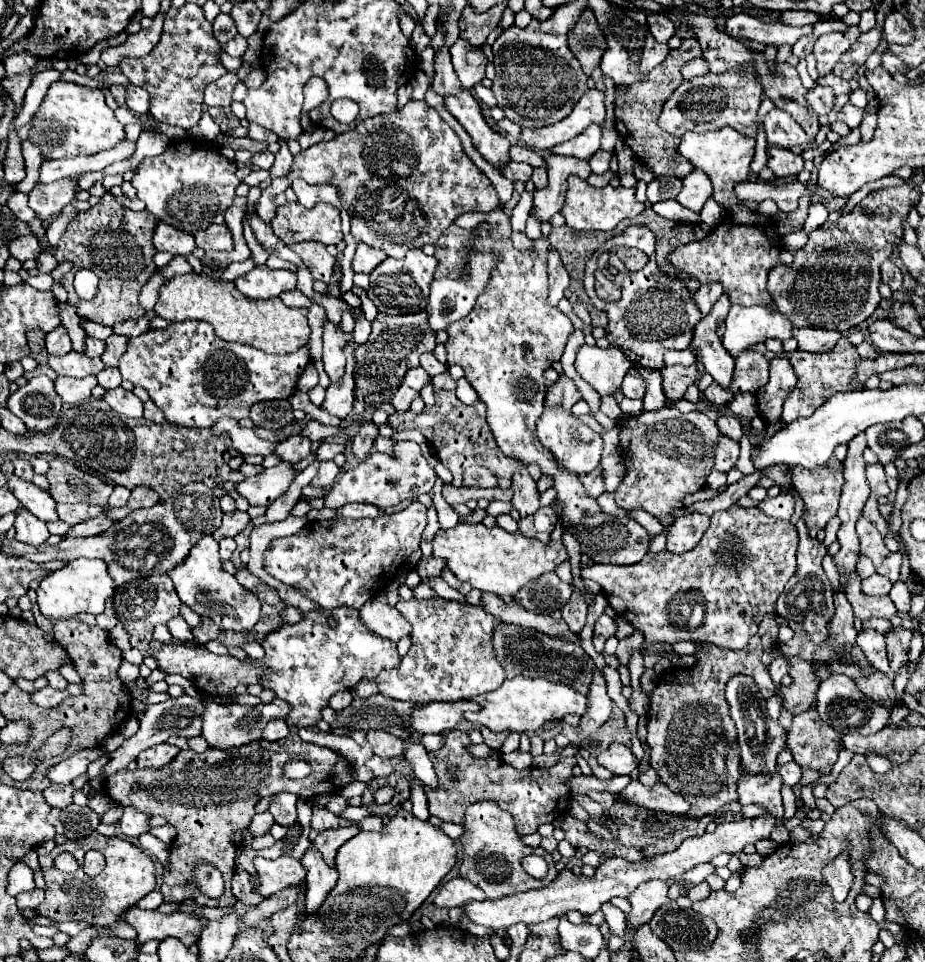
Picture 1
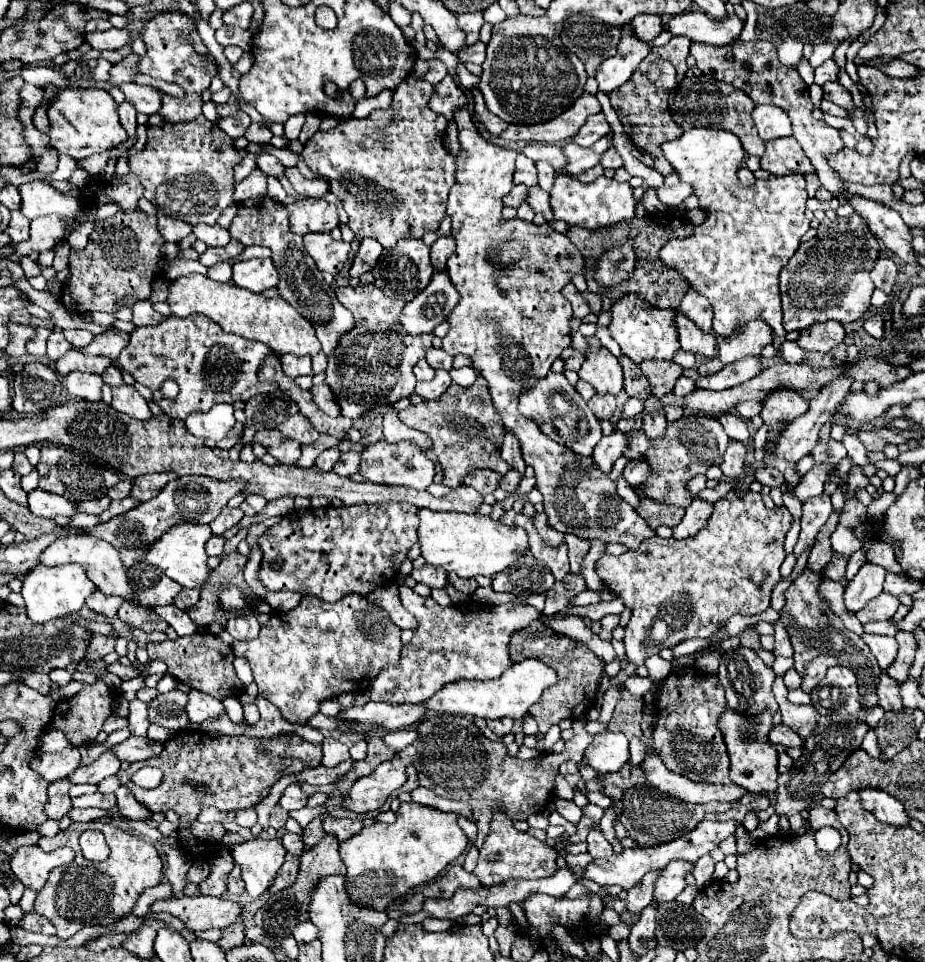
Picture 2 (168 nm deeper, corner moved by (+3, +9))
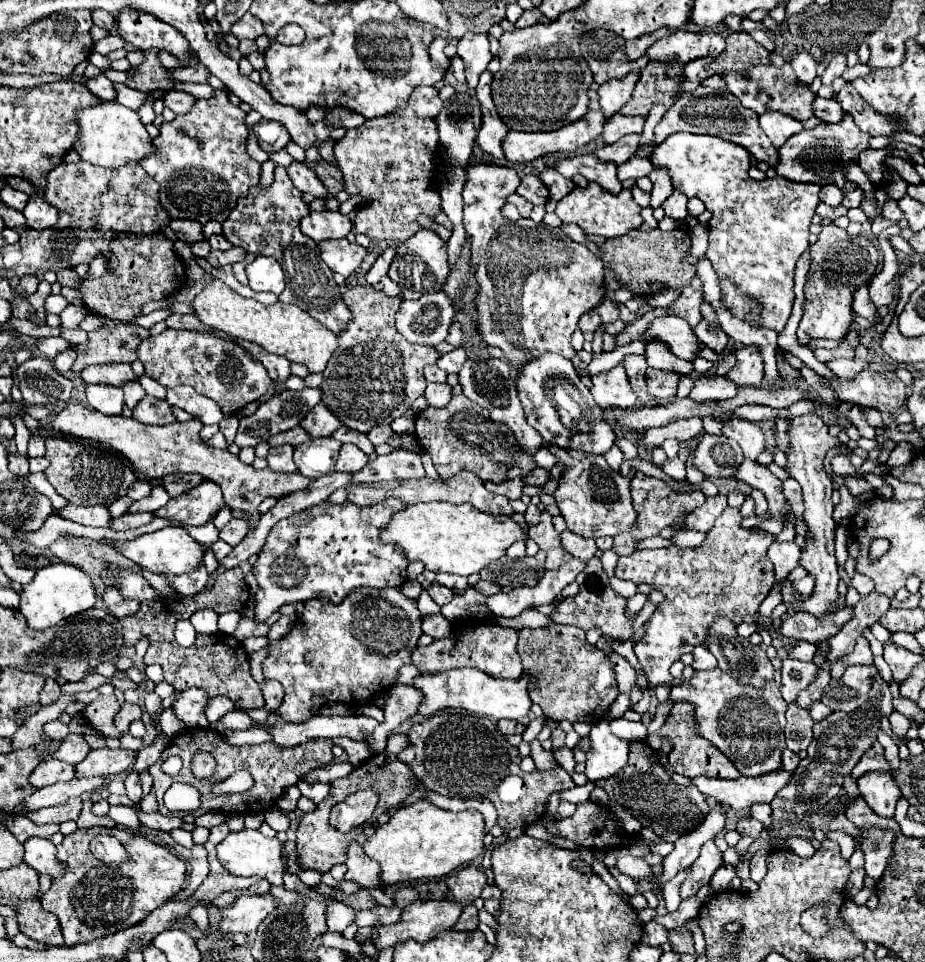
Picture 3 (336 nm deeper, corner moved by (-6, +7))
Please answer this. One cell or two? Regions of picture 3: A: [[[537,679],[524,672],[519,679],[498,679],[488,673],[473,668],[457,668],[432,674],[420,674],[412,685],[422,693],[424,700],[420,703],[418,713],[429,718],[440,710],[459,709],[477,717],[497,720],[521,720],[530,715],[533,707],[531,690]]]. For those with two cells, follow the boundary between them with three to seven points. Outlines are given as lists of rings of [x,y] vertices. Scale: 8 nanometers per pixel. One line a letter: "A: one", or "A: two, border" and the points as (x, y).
A: one

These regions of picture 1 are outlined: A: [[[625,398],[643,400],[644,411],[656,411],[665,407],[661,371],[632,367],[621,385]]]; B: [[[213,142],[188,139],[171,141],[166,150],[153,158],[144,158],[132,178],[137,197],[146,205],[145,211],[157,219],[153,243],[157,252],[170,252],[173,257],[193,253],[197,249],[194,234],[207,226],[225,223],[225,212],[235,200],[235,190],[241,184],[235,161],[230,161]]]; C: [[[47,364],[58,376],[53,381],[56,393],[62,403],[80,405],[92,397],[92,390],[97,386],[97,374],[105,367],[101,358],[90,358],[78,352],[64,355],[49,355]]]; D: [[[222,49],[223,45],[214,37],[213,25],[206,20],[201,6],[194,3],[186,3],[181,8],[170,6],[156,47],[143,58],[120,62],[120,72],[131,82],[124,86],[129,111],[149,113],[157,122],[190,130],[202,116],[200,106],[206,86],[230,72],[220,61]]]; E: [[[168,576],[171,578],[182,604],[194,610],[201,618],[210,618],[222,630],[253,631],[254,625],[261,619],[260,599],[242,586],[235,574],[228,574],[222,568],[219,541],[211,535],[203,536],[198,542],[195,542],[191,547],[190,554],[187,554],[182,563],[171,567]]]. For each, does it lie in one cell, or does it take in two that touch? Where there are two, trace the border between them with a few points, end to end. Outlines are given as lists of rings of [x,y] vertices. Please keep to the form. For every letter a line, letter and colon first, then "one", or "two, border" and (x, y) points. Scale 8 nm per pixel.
A: two, border (637, 367), (637, 372), (646, 383), (643, 399)
B: two, border (157, 221), (165, 221), (193, 235)
C: two, border (96, 375), (90, 373), (79, 378), (64, 375), (58, 376)
D: two, border (131, 83), (139, 85), (147, 93), (149, 112)
E: one

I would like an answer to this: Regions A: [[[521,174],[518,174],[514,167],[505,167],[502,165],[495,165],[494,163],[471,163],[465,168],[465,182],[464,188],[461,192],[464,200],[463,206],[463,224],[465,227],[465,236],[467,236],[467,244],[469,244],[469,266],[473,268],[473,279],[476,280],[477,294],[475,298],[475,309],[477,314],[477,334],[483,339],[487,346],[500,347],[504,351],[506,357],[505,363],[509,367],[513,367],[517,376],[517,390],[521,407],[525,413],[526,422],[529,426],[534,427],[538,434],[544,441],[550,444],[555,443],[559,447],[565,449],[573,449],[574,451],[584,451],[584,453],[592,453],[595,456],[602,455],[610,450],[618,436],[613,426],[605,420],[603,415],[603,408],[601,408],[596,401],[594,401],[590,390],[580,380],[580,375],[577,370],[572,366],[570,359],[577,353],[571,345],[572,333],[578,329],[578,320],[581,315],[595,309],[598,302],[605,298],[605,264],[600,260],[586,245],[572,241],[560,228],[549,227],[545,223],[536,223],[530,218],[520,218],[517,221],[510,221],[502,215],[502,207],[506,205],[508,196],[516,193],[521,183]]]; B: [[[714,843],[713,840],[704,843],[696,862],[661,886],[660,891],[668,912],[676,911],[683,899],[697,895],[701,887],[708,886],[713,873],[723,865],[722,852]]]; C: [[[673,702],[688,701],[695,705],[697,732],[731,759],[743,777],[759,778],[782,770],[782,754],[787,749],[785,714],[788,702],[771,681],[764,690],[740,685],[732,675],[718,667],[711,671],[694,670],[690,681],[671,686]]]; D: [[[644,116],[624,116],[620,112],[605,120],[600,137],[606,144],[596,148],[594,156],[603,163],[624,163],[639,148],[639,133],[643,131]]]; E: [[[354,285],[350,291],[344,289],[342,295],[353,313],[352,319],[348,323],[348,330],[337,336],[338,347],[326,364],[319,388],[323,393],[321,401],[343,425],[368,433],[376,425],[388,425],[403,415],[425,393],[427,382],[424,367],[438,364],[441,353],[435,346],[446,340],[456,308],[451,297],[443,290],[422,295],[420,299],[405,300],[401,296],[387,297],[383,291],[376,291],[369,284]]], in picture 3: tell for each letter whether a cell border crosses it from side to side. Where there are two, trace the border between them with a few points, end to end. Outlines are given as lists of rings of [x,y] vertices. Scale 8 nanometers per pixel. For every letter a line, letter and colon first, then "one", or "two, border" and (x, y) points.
A: two, border (569, 360), (558, 353), (544, 353), (526, 362), (516, 373)
B: two, border (689, 868), (678, 889), (679, 896), (682, 899)
C: one
D: two, border (638, 134), (635, 132), (625, 134), (606, 145)
E: two, border (404, 299), (394, 315), (395, 328), (409, 342), (434, 346)

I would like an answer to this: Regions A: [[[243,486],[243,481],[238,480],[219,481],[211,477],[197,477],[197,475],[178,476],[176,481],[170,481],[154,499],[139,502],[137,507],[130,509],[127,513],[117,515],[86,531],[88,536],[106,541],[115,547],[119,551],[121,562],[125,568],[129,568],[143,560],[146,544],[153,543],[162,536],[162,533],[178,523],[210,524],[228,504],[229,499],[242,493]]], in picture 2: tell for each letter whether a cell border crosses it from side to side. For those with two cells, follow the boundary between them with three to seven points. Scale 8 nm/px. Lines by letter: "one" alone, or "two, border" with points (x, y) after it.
A: one

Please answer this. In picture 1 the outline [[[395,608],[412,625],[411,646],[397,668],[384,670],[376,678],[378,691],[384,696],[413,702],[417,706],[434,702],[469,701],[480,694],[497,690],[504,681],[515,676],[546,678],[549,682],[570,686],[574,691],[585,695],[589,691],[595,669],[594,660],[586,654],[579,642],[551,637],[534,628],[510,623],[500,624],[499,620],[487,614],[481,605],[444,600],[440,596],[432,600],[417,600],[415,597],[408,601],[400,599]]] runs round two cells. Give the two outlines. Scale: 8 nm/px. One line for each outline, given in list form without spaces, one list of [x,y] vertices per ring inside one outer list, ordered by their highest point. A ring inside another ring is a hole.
[[[437,596],[432,600],[400,599],[395,608],[412,625],[411,646],[397,668],[378,675],[375,682],[379,693],[422,706],[434,702],[469,701],[497,690],[507,680],[492,645],[499,620],[487,614],[481,605]]]
[[[501,623],[493,632],[492,645],[496,659],[504,668],[506,679],[515,676],[546,678],[549,682],[570,686],[585,695],[589,691],[595,669],[594,660],[586,654],[579,642],[551,637],[534,628]]]

